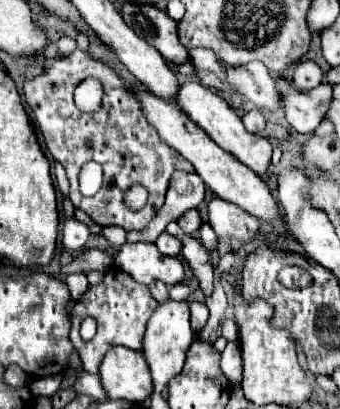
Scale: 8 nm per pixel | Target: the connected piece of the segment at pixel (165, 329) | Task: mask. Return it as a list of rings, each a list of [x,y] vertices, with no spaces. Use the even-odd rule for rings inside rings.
[[[164,301],[154,309],[154,315],[148,321],[148,329],[144,335],[144,357],[152,371],[154,391],[162,391],[172,377],[176,377],[186,361],[186,351],[194,341],[194,331],[190,329],[190,311],[186,301]]]

